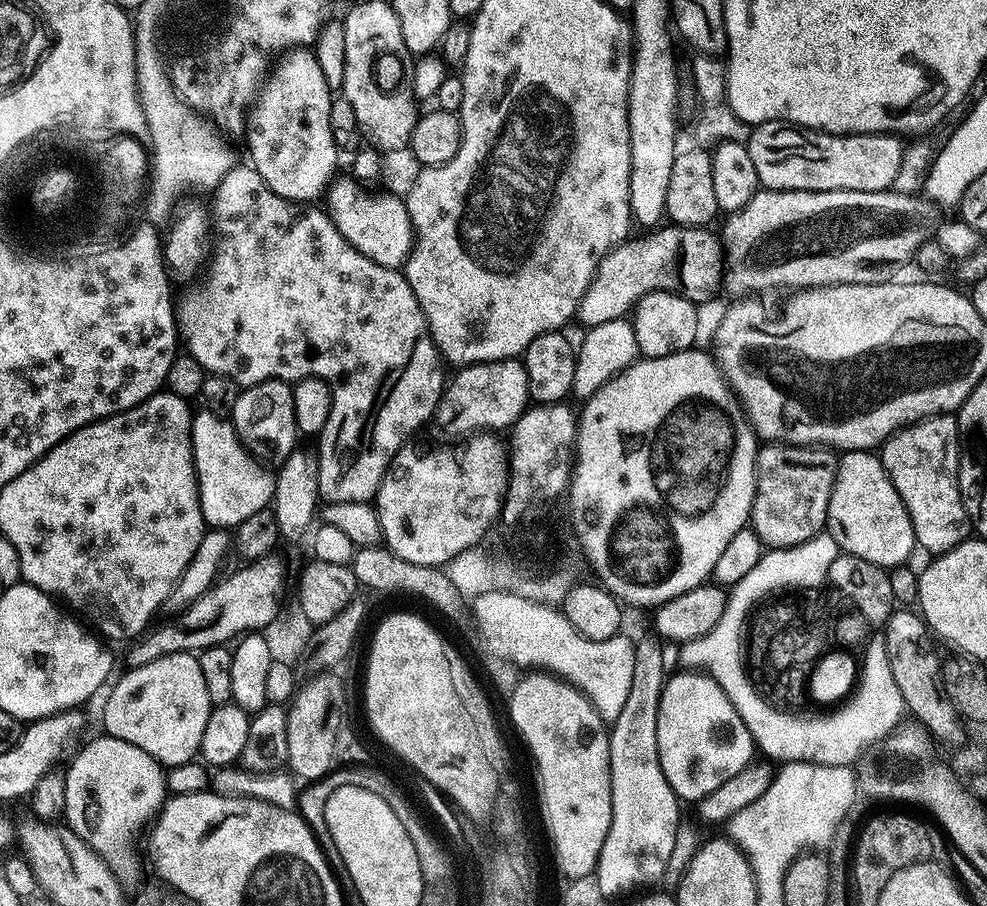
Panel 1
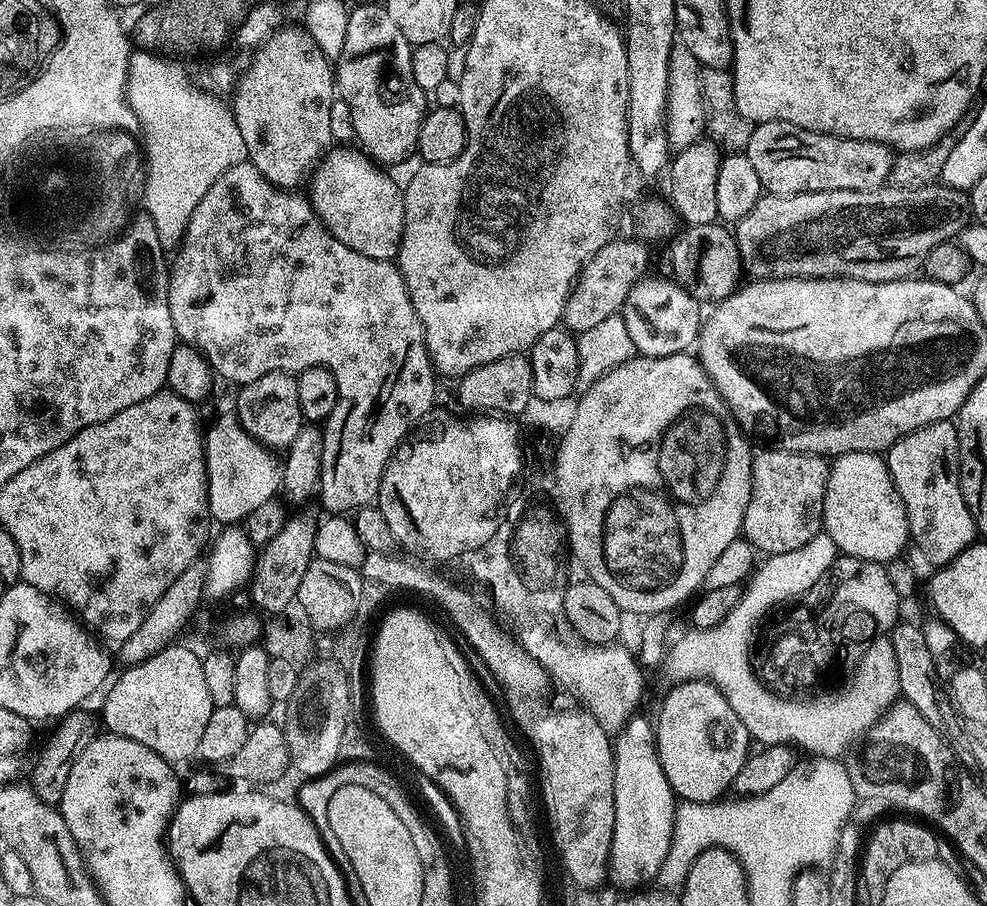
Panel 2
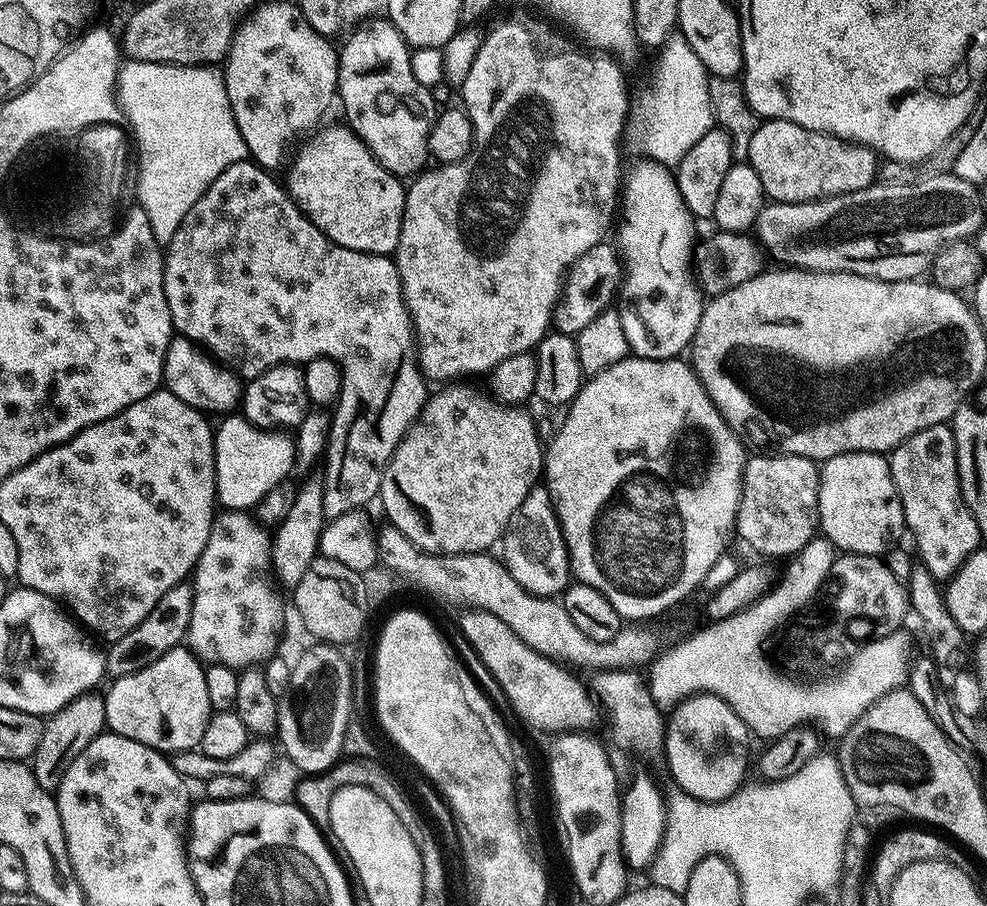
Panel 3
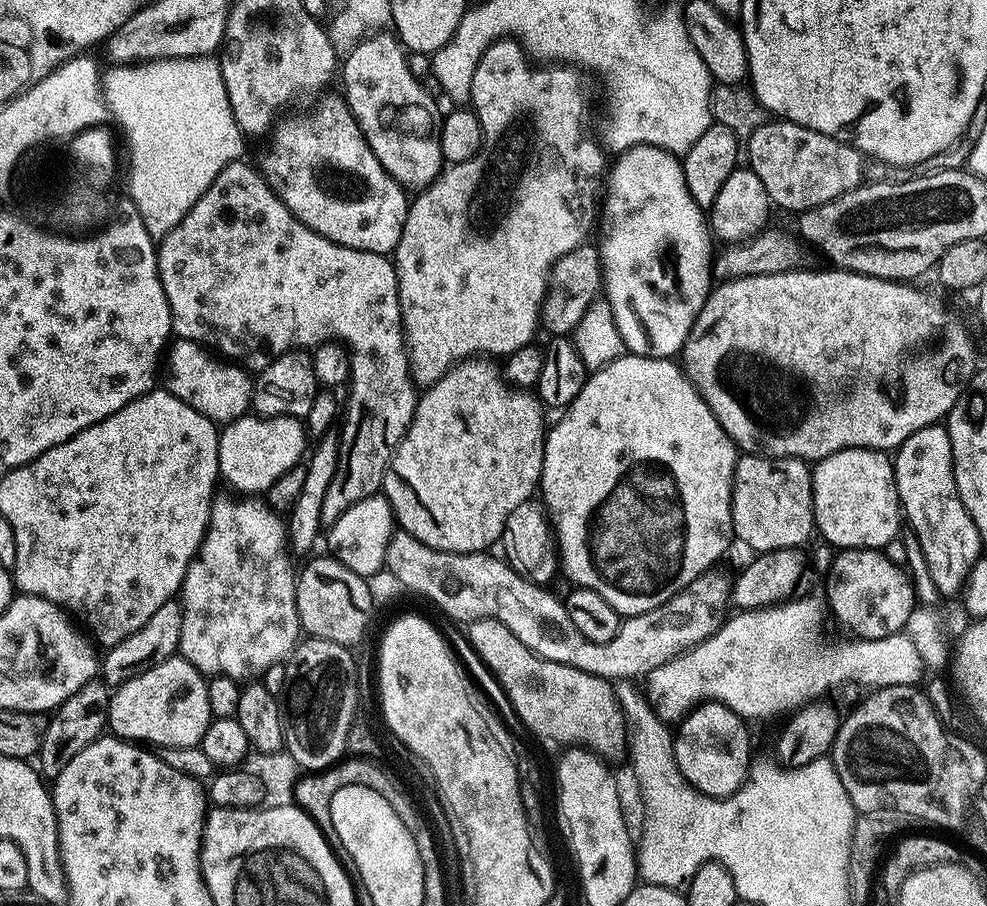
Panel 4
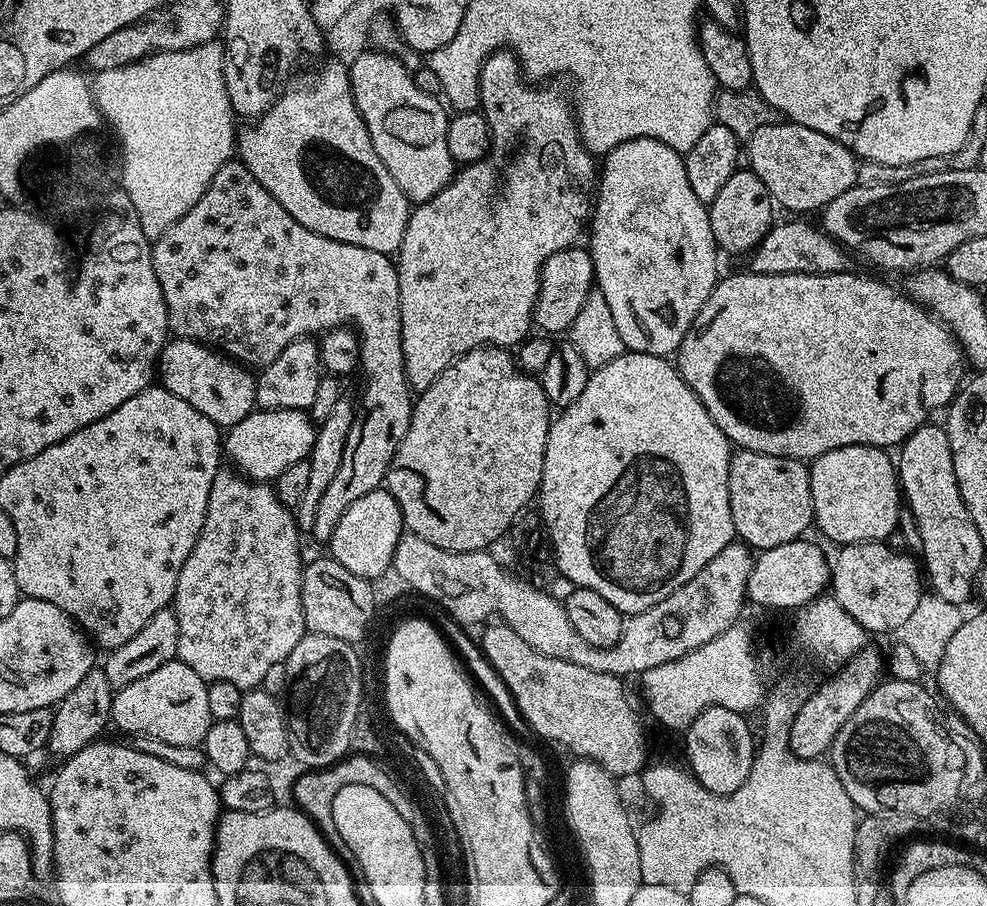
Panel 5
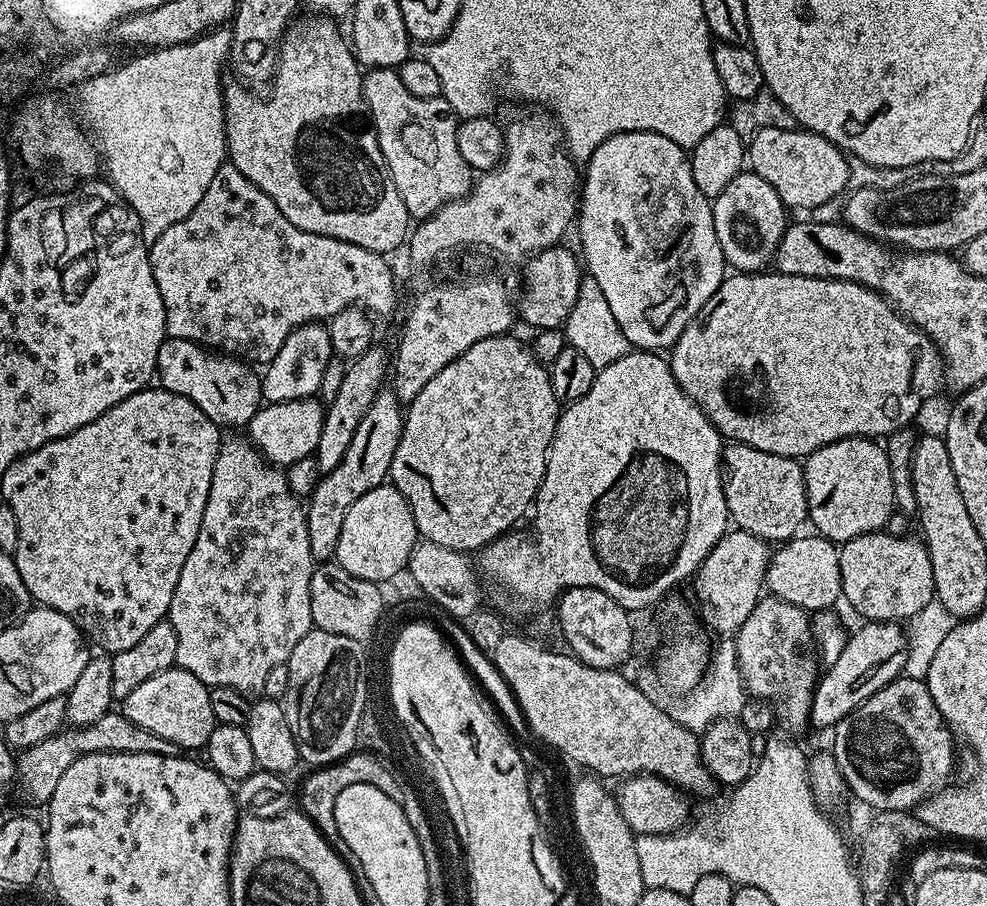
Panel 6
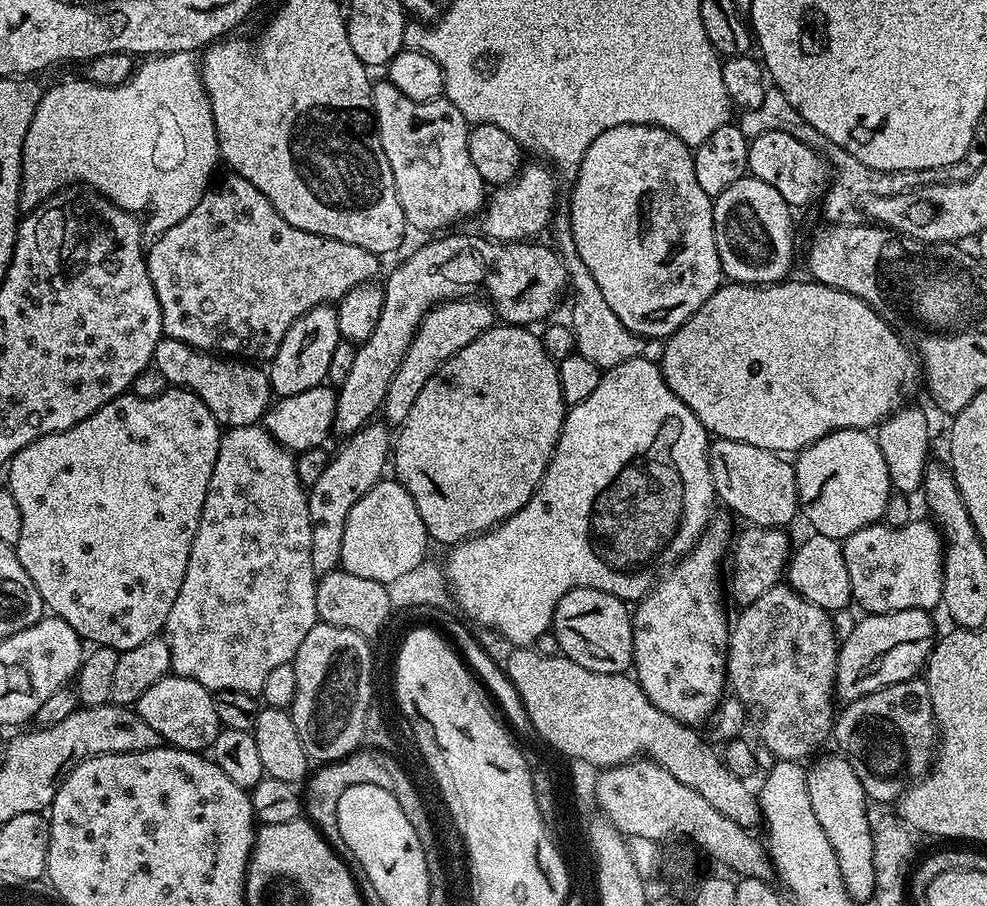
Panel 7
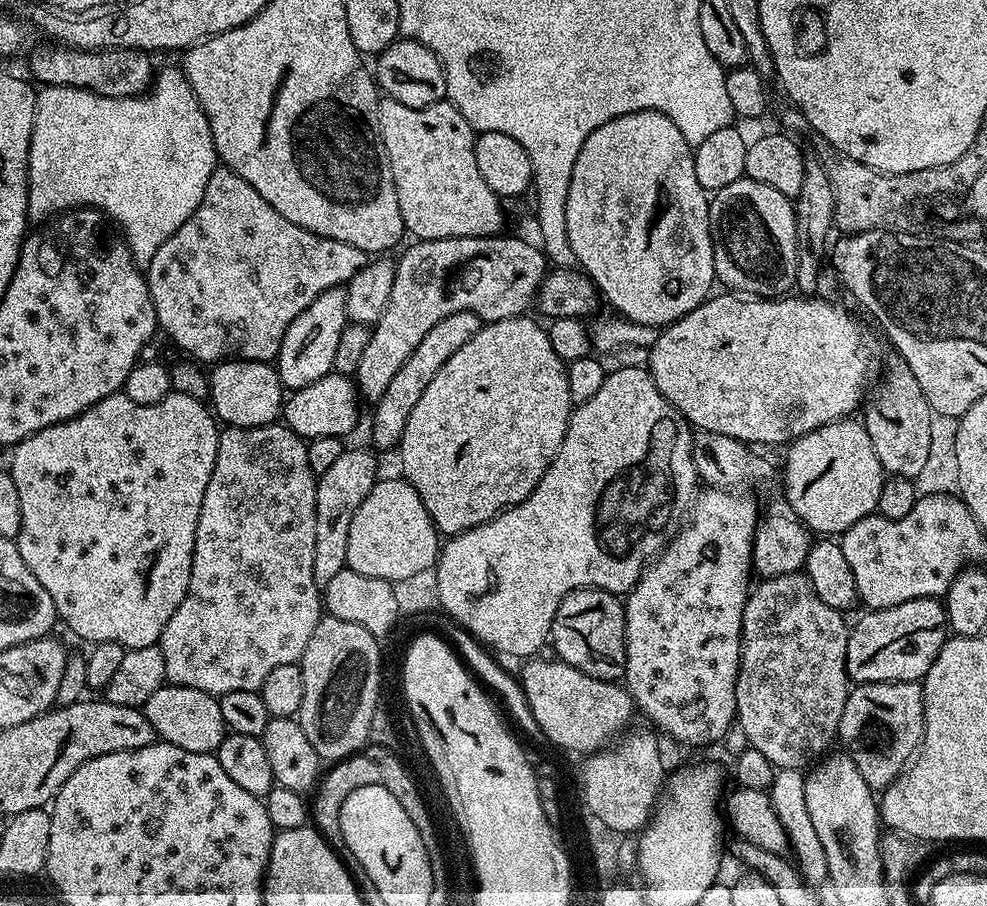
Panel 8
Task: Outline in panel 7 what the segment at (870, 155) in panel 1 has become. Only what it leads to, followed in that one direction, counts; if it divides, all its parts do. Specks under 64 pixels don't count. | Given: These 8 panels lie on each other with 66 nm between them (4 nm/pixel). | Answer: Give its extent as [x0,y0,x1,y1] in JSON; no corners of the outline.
[748,131,830,210]

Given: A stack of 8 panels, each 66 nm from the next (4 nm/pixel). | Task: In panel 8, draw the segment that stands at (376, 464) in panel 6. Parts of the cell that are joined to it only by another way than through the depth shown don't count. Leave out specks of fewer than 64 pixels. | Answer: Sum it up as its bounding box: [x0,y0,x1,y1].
[314,447,376,586]

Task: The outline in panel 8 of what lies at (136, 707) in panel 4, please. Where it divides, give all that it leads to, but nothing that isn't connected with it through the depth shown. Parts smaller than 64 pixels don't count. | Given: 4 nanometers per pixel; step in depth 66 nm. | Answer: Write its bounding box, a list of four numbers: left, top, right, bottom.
[142,682,226,753]

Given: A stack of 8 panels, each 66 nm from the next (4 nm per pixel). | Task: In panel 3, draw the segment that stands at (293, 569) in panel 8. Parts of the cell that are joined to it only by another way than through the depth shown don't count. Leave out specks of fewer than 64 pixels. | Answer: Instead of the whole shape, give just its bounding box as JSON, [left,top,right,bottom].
[186,510,285,670]

